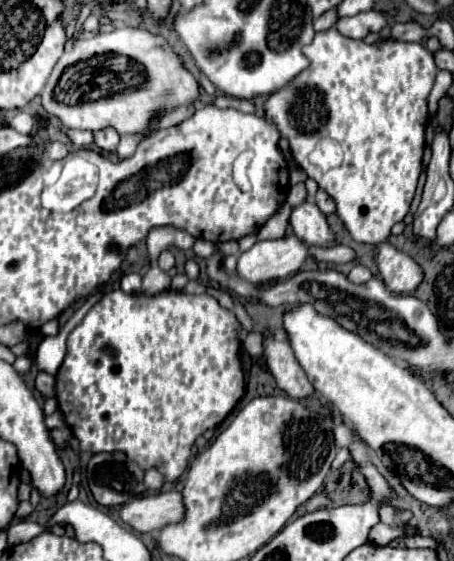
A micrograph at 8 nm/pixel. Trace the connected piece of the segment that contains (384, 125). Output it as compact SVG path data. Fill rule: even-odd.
M336 28L316 32L312 44L304 46L302 52L310 60L310 66L266 100L266 118L278 126L284 138L288 138L292 156L300 168L334 200L336 214L346 224L350 236L356 242L376 246L376 264L386 288L396 294L414 292L420 286L424 272L414 258L390 246L388 232L396 222L404 220L416 194L424 154L424 128L428 122L428 96L438 72L434 56L418 42L382 40L366 44L342 36ZM324 138L340 142L344 152L342 164L328 172L322 172L308 162L308 154L314 150L316 142Z

